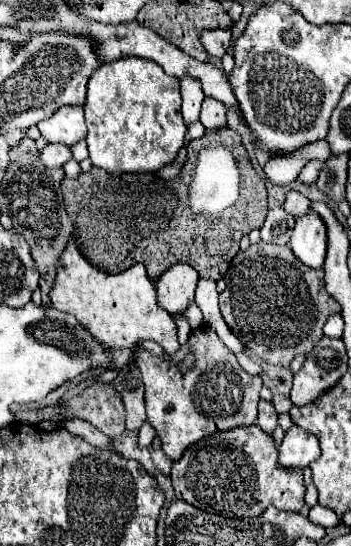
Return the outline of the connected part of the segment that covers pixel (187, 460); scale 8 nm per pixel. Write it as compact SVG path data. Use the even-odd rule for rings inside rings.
M258 425L214 433L192 443L184 455L174 461L170 477L176 499L224 517L256 517L264 513L268 505L280 511L300 511L304 507L306 487L302 469L280 467L274 439Z

